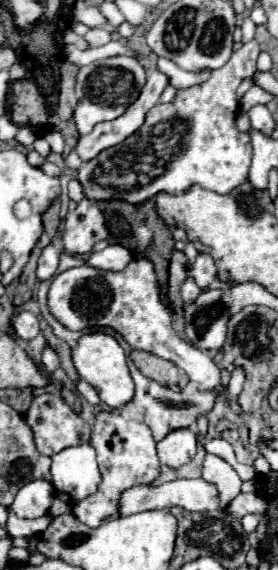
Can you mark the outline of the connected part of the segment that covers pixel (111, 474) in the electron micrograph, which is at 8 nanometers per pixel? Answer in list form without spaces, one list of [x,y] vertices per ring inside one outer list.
[[[102,411],[96,415],[96,425],[92,429],[90,445],[96,449],[98,465],[102,473],[102,483],[98,491],[84,501],[76,503],[72,513],[88,527],[100,527],[112,519],[120,517],[120,493],[132,485],[150,485],[160,475],[160,461],[156,457],[156,441],[148,425],[138,421],[128,421],[118,413]]]

